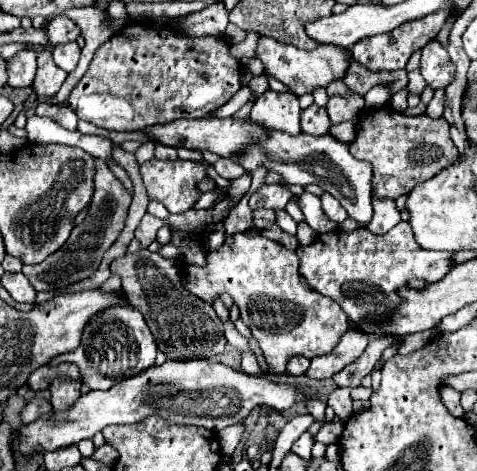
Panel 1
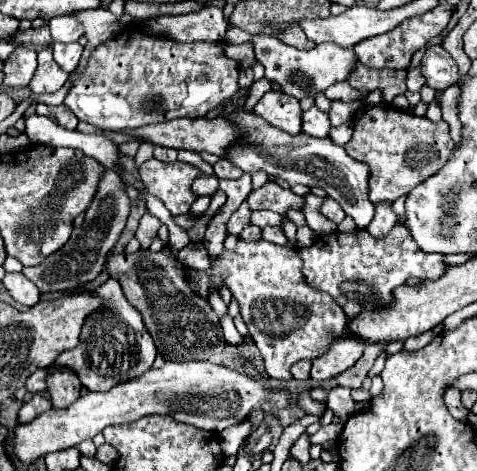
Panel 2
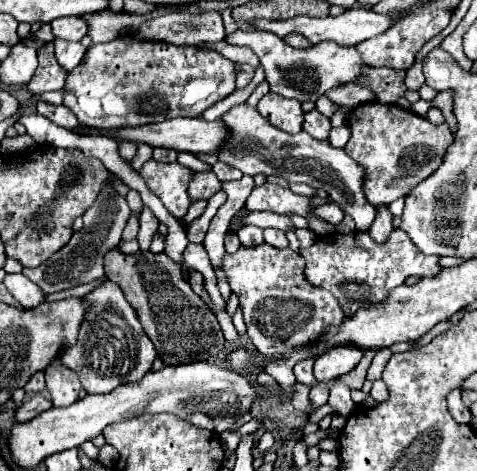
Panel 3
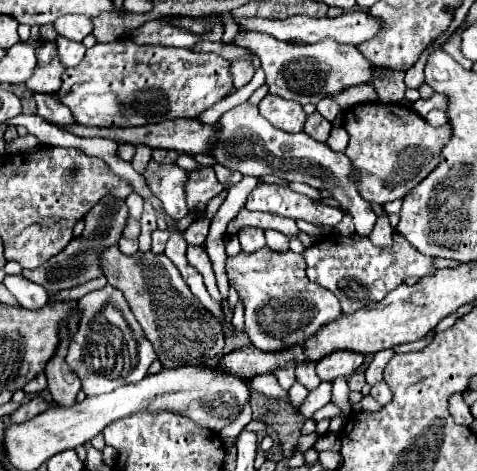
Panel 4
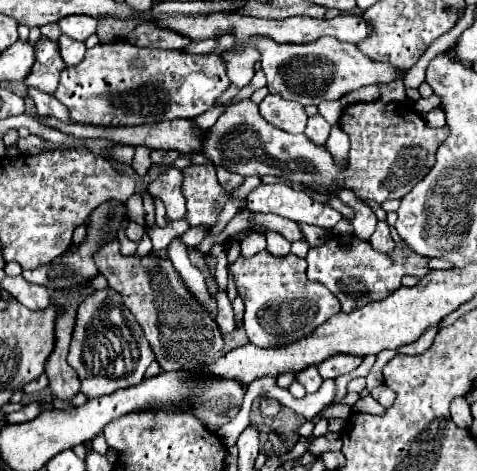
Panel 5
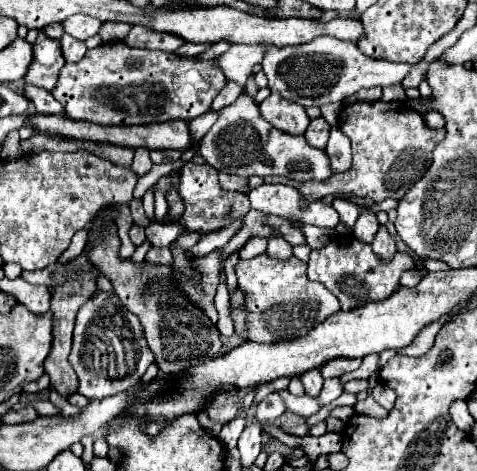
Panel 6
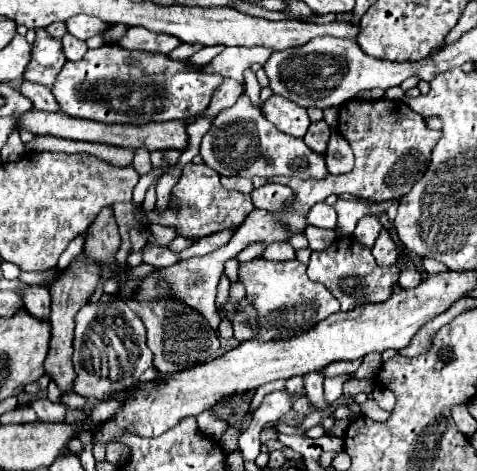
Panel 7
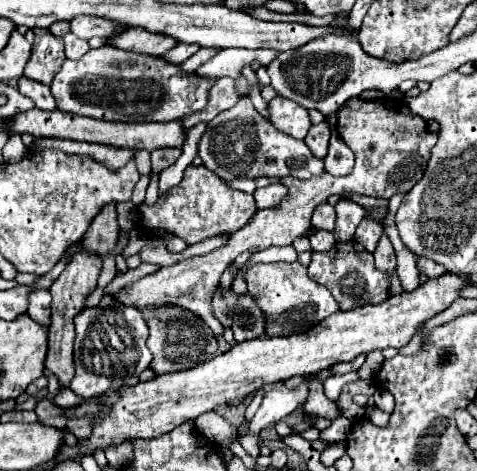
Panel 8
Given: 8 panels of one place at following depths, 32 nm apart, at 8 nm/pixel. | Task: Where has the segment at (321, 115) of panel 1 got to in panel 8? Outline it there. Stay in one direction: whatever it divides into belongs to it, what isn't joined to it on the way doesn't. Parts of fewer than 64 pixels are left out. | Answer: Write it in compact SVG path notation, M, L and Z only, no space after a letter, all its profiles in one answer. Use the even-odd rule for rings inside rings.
M320 122L308 130L308 136L304 138L304 142L314 156L324 158L328 152L328 138L330 138L330 126L326 122Z

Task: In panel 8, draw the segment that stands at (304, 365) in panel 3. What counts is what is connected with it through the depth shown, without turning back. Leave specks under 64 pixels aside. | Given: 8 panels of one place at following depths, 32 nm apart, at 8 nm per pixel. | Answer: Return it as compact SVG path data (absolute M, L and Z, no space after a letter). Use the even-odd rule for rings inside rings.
M308 376L308 400L304 404L304 412L306 414L316 414L316 416L322 416L322 418L330 418L334 420L338 416L338 408L334 402L330 402L326 396L324 396L324 388L322 388L322 382L318 376Z

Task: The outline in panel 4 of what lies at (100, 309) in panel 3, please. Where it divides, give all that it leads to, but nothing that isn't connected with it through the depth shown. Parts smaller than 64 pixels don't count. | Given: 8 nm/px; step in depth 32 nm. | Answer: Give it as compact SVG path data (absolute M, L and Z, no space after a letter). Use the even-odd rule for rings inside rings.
M106 284L104 288L80 298L80 310L80 328L76 332L76 340L72 340L68 348L66 364L78 374L82 390L88 396L96 396L112 392L124 384L140 382L146 376L150 364L156 360L156 352L144 336L122 292Z

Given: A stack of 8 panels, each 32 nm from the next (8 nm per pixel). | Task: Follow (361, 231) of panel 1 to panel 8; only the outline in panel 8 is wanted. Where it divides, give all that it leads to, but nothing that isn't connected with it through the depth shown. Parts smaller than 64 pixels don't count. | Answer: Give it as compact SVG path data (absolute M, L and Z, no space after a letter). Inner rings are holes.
M356 240L336 242L328 252L312 252L308 276L332 292L340 310L352 310L366 302L380 304L390 296L390 274L378 270L374 266L374 256Z

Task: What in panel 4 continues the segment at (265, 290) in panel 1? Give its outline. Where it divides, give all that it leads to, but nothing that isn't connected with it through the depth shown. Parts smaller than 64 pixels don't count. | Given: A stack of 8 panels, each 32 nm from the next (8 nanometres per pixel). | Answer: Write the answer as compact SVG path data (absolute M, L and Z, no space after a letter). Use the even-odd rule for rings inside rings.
M268 246L246 254L240 252L234 258L226 258L226 274L230 286L236 288L240 302L244 304L246 334L262 352L282 352L304 340L316 336L316 332L342 316L338 298L318 284L312 284L306 274L306 262L300 254L286 250L276 252ZM292 362L288 364L288 366L282 366L282 368L278 368L276 372L272 372L276 378L278 378L278 384L284 388L284 390L288 390L294 382L296 382L296 378L294 378L294 366L292 366Z

